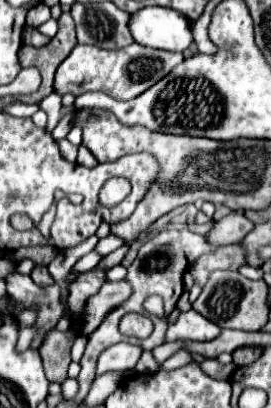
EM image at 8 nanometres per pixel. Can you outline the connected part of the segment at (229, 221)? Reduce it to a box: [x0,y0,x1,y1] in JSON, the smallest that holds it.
[208,213,254,245]

